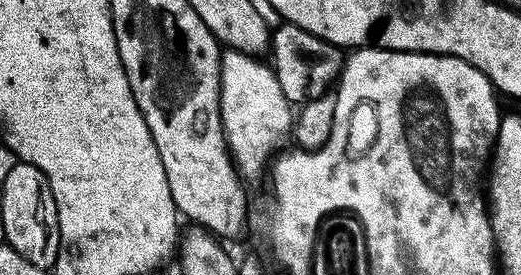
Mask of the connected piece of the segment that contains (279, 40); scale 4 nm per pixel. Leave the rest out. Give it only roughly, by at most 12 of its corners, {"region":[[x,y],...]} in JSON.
{"region":[[291,22],[268,58],[292,104],[325,95],[344,54]]}

